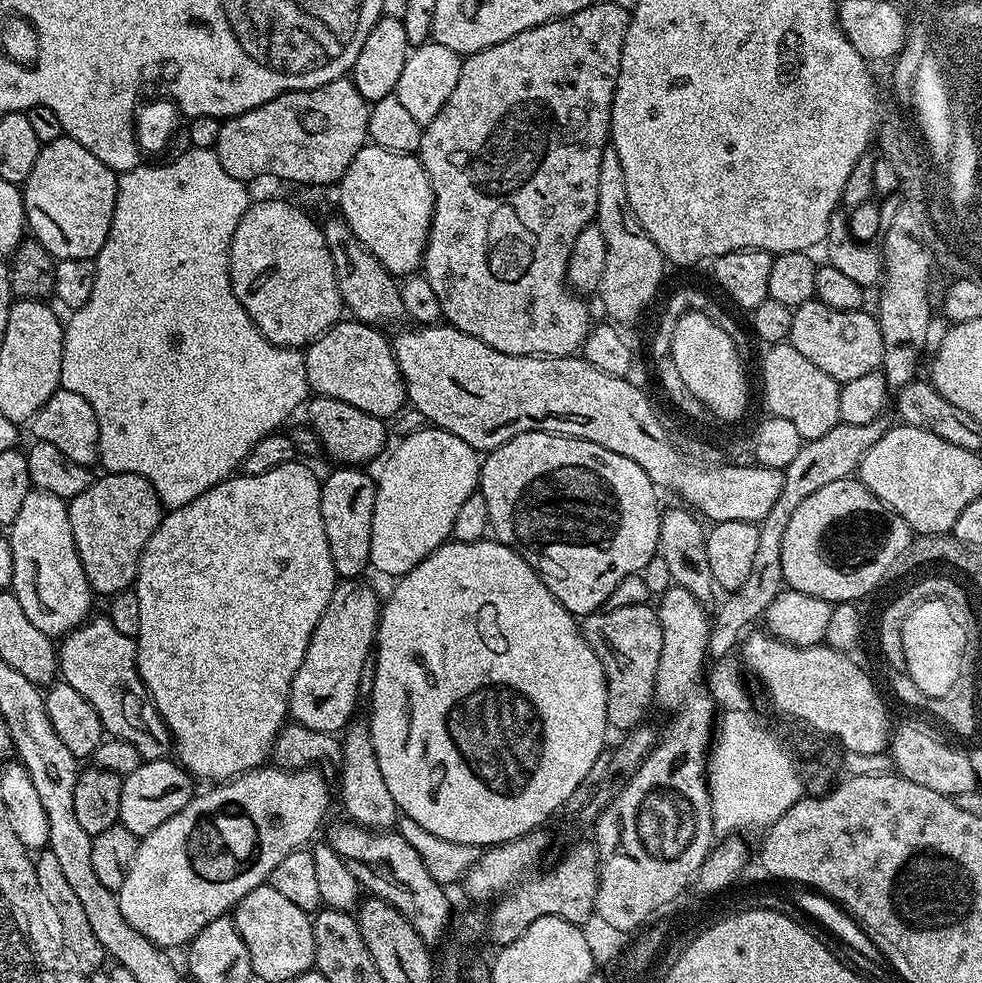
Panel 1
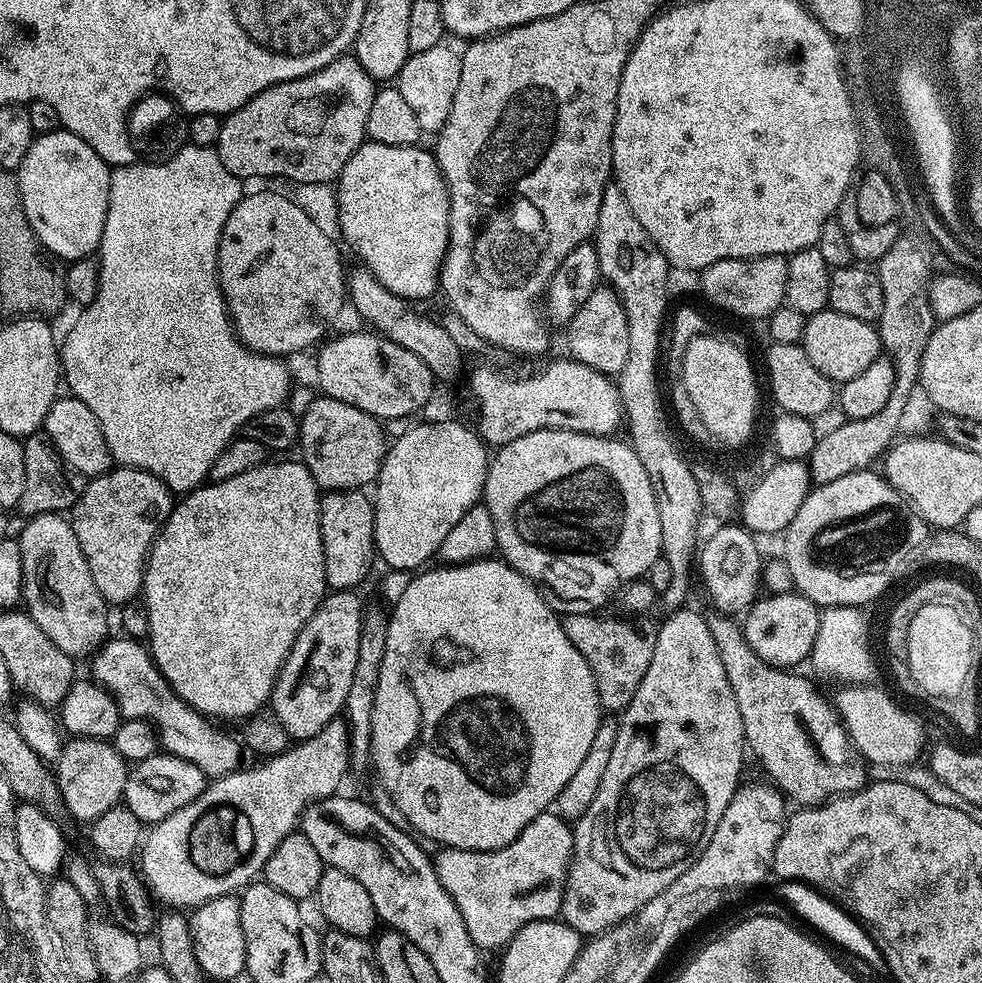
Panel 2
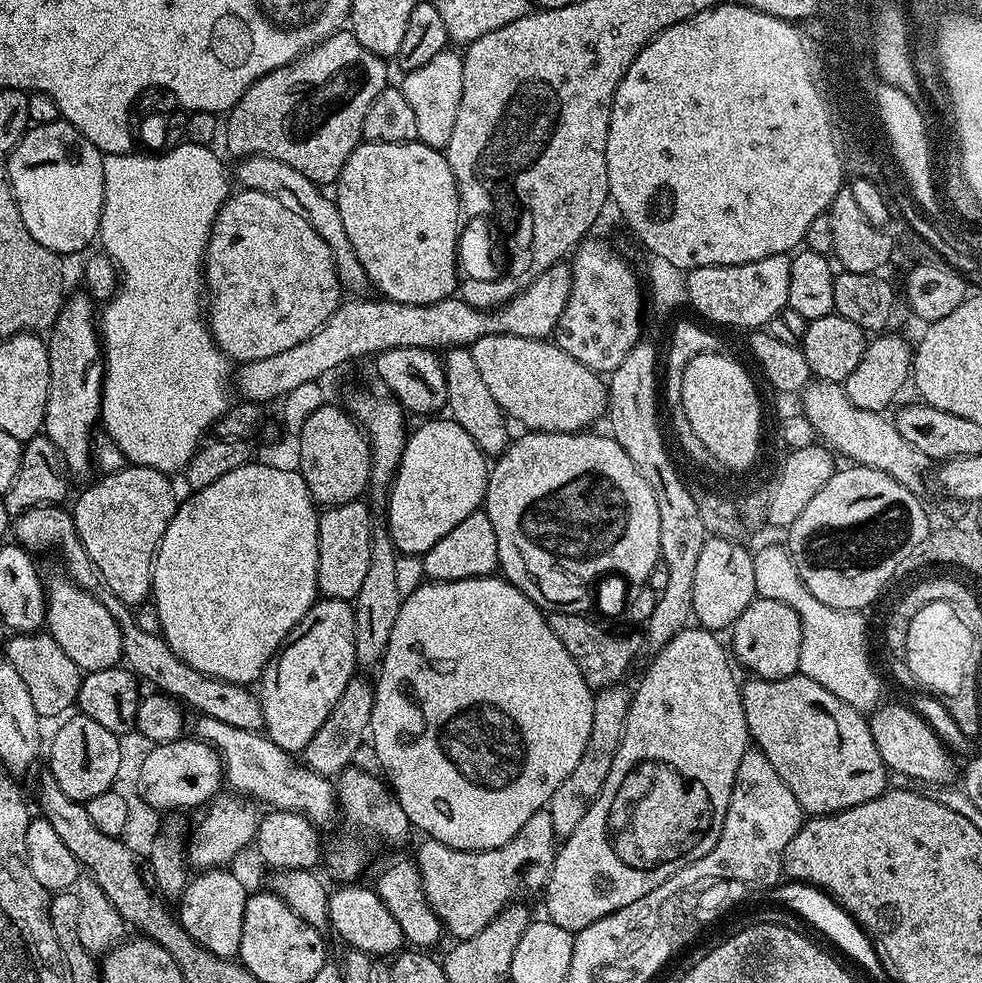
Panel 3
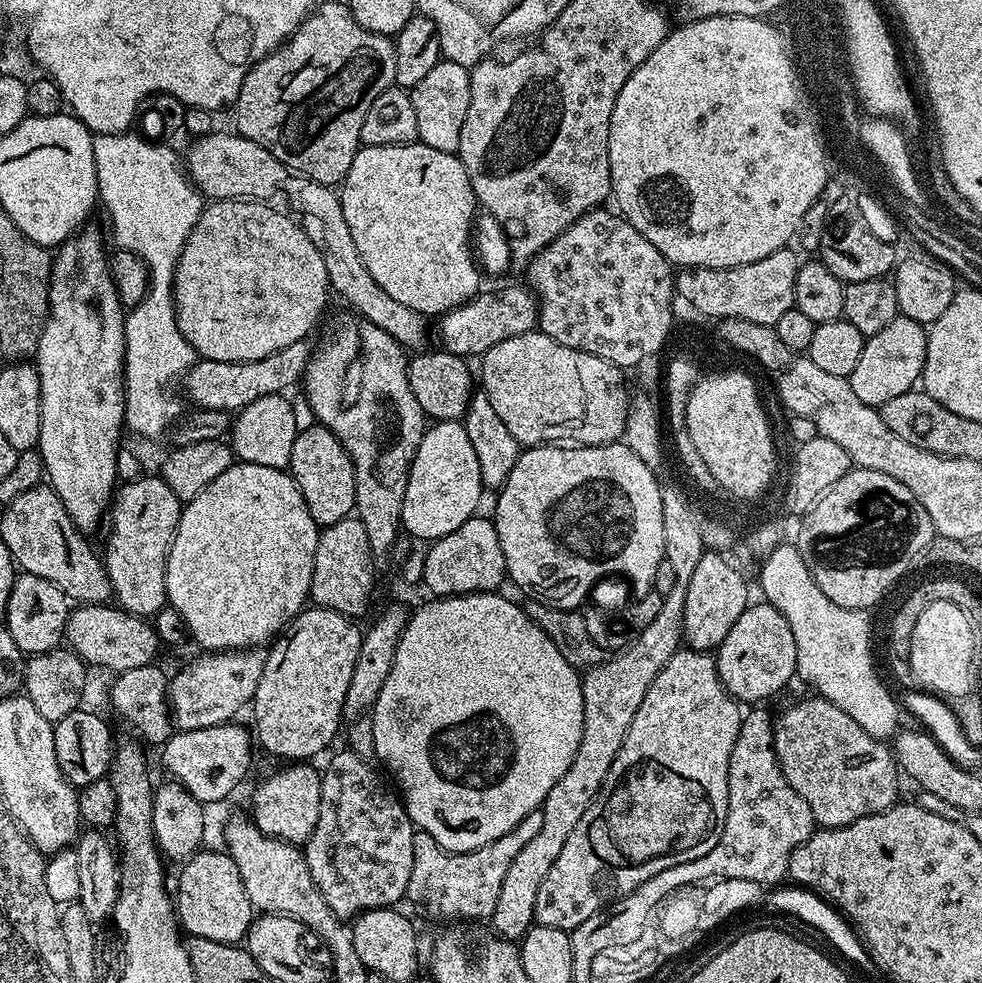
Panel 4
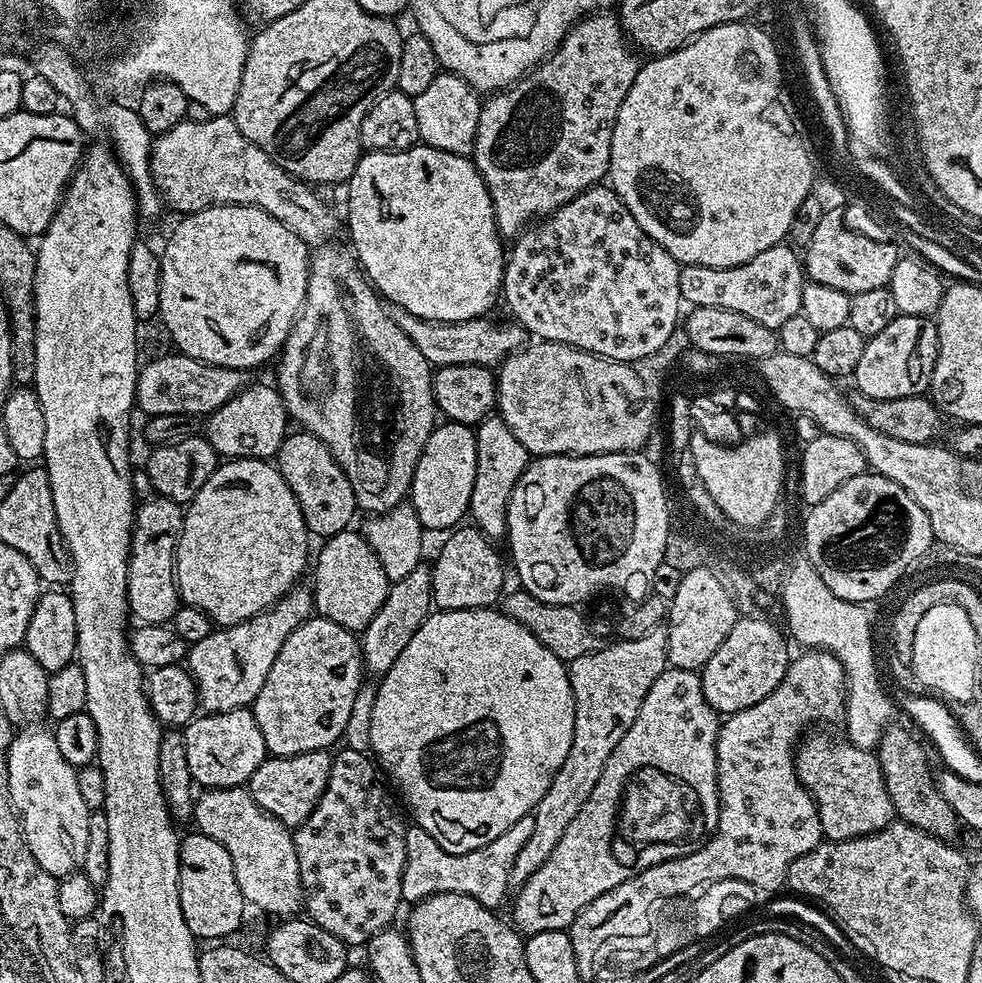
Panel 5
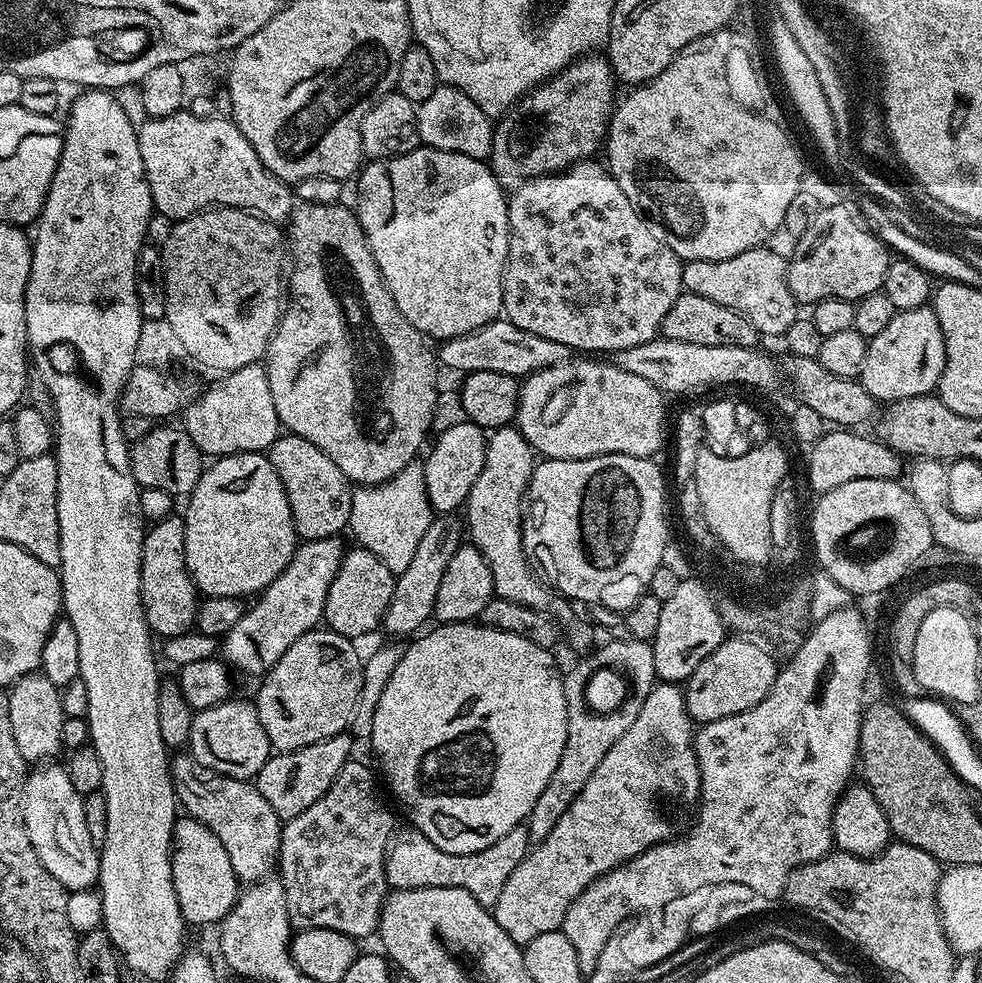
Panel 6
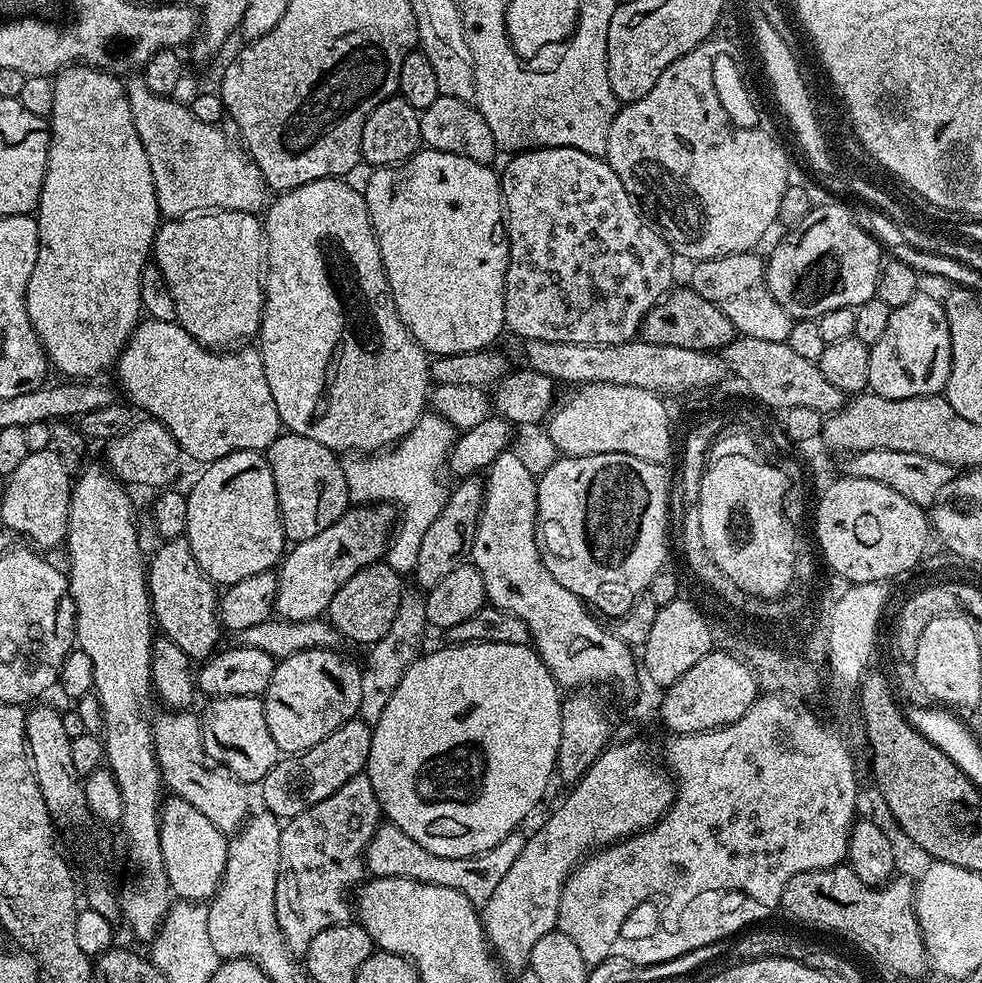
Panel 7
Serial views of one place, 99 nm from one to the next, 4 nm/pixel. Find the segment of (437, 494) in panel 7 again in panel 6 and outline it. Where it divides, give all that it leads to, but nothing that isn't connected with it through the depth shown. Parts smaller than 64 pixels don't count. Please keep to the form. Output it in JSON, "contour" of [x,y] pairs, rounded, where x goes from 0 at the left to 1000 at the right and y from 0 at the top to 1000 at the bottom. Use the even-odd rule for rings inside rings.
{"contour":[[[428,470],[414,472],[400,488],[378,494],[363,494],[358,497],[358,514],[353,540],[364,545],[366,556],[377,560],[393,580],[405,587],[418,577],[426,554],[438,539],[442,522],[434,501],[432,473]]]}

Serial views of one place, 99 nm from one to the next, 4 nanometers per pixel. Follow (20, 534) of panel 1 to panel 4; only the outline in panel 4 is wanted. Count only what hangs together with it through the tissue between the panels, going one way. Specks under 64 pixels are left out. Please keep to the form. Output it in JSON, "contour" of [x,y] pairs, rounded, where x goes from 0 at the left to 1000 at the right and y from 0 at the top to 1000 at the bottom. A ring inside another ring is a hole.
{"contour":[[[81,614],[70,622],[67,655],[88,677],[111,680],[114,686],[156,674],[160,670],[159,662],[165,659],[150,630],[133,627],[121,616],[104,614]]]}

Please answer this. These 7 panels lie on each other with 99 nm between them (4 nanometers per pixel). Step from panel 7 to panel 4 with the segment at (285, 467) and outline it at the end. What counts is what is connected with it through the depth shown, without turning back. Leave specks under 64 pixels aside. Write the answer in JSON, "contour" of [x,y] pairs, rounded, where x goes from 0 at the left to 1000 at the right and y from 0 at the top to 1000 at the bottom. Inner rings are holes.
{"contour":[[[318,429],[315,435],[307,434],[299,446],[299,458],[295,458],[292,479],[303,494],[316,519],[316,527],[327,538],[335,537],[340,531],[348,531],[359,524],[363,516],[363,483],[356,462],[344,450],[335,435],[325,429]]]}

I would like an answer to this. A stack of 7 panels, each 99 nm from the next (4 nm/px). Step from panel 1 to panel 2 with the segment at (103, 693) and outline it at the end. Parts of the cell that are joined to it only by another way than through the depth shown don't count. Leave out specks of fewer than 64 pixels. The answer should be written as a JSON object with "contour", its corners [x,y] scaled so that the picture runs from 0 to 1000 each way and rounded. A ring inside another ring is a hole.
{"contour":[[[111,649],[102,656],[102,660],[93,668],[94,684],[93,691],[103,696],[108,703],[118,712],[118,717],[126,732],[150,732],[154,734],[160,746],[162,756],[165,758],[166,764],[173,769],[180,769],[191,775],[198,775],[198,779],[202,779],[202,783],[206,783],[209,790],[219,791],[229,789],[235,785],[239,785],[245,780],[244,761],[246,765],[246,757],[243,752],[240,753],[232,745],[227,745],[215,731],[209,730],[203,724],[197,722],[185,709],[175,701],[175,697],[168,691],[166,686],[159,681],[159,674],[155,671],[155,664],[144,652],[133,649]]]}

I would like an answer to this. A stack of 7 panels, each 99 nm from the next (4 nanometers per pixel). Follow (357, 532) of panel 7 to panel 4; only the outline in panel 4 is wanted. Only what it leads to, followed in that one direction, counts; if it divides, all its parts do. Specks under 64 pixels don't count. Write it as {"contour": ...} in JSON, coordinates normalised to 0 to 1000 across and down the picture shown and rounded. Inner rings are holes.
{"contour":[[[268,658],[249,659],[234,663],[209,662],[208,667],[196,671],[183,685],[171,694],[171,718],[176,738],[182,744],[210,743],[210,739],[222,739],[239,733],[244,723],[252,721],[263,702],[263,693],[269,681]]]}

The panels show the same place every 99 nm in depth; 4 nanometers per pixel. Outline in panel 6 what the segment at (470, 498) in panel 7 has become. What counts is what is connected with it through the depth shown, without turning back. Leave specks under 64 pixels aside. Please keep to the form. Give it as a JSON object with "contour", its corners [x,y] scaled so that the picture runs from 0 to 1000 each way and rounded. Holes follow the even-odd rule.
{"contour":[[[448,523],[443,526],[426,554],[426,561],[422,564],[418,577],[409,580],[409,584],[403,587],[401,604],[397,608],[397,616],[391,626],[390,642],[395,642],[396,648],[415,647],[427,644],[433,638],[432,634],[442,627],[442,608],[446,608],[446,596],[450,596],[450,588],[454,585],[454,576],[458,576],[458,568],[468,558],[475,545],[475,537],[471,532],[464,530],[460,523]]]}

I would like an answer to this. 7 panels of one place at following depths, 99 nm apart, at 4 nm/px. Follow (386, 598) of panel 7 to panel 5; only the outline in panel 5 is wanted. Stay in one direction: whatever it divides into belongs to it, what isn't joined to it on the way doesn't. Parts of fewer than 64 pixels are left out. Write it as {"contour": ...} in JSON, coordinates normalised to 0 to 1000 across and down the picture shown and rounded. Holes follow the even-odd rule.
{"contour":[[[366,540],[345,541],[333,546],[327,553],[330,554],[327,555],[326,563],[323,566],[321,563],[320,566],[322,583],[316,591],[321,626],[332,629],[336,633],[344,633],[344,637],[354,640],[359,645],[370,644],[371,638],[379,632],[381,625],[389,621],[389,612],[393,612],[393,604],[397,597],[397,592],[393,588],[393,580],[389,580],[389,572],[385,572],[385,564],[377,560],[377,555]]]}

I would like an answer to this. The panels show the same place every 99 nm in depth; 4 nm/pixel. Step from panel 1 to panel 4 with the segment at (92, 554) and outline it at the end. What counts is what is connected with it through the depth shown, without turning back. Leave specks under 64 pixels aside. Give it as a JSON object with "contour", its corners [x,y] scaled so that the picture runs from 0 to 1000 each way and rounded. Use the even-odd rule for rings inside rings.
{"contour":[[[147,482],[138,489],[123,491],[120,499],[117,502],[116,508],[112,514],[112,529],[114,525],[114,534],[110,537],[110,554],[107,555],[106,562],[104,557],[104,569],[106,571],[108,584],[112,588],[112,596],[114,597],[117,613],[125,619],[126,622],[131,623],[133,627],[154,629],[158,627],[161,621],[165,621],[171,614],[171,605],[169,604],[169,572],[171,571],[171,561],[175,554],[175,548],[181,539],[184,516],[185,510],[177,503],[177,498],[173,498],[173,494],[169,494],[169,490],[162,483],[152,484],[152,482]]]}

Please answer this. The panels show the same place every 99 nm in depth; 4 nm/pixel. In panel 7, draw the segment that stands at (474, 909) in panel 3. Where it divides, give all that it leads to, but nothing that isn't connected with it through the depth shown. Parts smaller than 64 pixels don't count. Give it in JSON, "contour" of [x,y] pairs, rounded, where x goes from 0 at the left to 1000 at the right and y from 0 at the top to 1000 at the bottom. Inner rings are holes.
{"contour":[[[391,836],[383,843],[375,859],[373,883],[380,892],[400,891],[418,893],[442,901],[458,901],[458,905],[466,905],[475,909],[475,914],[479,914],[481,920],[492,922],[495,918],[499,918],[503,904],[510,899],[511,893],[519,886],[519,881],[523,881],[527,869],[532,869],[532,861],[536,854],[535,847],[532,847],[533,845],[526,844],[515,848],[515,852],[507,857],[507,861],[486,871],[454,873],[446,869],[438,869],[438,865],[426,861],[426,857],[418,852],[418,848],[405,844],[405,840]]]}

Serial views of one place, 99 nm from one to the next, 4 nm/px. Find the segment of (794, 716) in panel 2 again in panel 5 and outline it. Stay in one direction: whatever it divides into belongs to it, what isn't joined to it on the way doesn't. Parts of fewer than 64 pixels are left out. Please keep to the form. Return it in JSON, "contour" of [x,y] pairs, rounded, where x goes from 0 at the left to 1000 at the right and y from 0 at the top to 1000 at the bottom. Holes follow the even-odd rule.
{"contour":[[[827,743],[816,752],[810,767],[811,790],[831,818],[835,845],[839,855],[865,855],[875,850],[888,850],[894,844],[906,840],[913,833],[910,816],[906,816],[906,804],[898,791],[898,779],[891,764],[875,762],[858,748],[846,749],[839,743]]]}

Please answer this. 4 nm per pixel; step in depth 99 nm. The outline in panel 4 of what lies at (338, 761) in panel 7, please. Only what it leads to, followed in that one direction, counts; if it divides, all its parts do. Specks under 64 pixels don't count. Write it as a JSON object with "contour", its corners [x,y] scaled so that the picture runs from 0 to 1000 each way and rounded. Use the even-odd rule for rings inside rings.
{"contour":[[[297,775],[285,779],[278,789],[273,789],[257,806],[257,826],[255,832],[271,848],[292,859],[309,861],[313,859],[320,840],[324,840],[324,824],[328,812],[327,786],[318,782],[314,775]]]}

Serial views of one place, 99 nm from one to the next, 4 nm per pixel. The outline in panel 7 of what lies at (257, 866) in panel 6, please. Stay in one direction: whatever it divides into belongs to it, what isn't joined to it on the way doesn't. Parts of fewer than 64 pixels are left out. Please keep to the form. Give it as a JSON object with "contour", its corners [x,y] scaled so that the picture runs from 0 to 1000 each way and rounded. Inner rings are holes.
{"contour":[[[167,722],[160,732],[154,733],[155,754],[159,764],[159,774],[163,780],[166,801],[172,807],[198,820],[198,824],[214,832],[222,844],[229,848],[239,848],[248,841],[255,829],[253,806],[248,795],[243,793],[226,775],[214,771],[208,762],[208,752],[204,742],[205,729],[196,722]]]}

